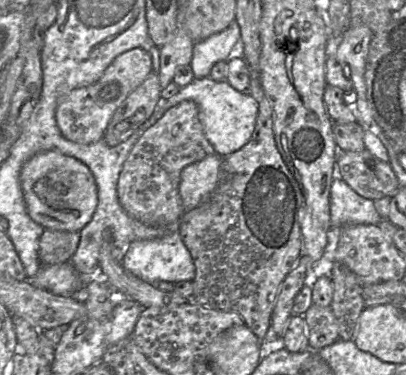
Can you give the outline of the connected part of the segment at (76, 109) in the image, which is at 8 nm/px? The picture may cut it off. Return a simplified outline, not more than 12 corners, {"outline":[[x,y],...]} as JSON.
{"outline":[[142,47],[118,55],[95,83],[59,99],[62,135],[102,139],[117,108],[147,78]]}

